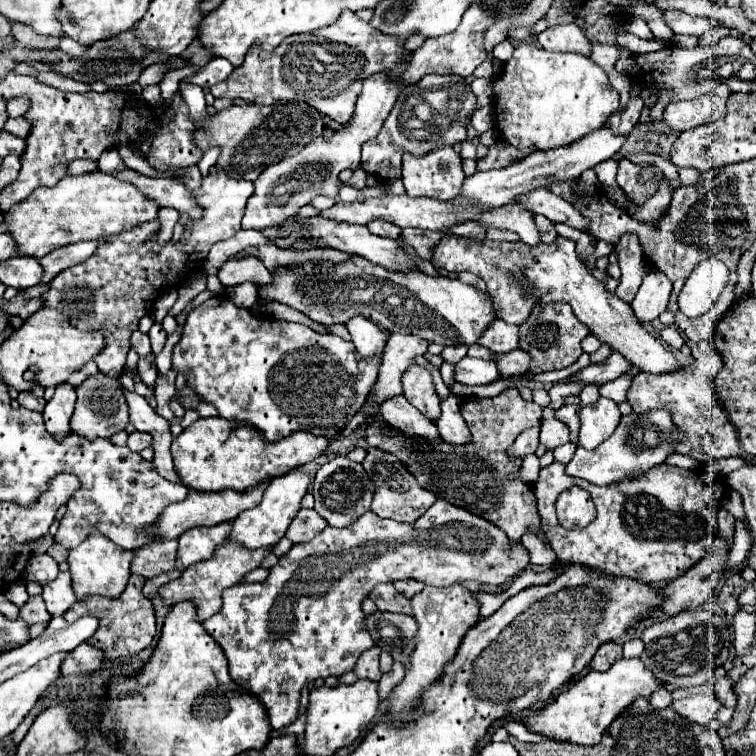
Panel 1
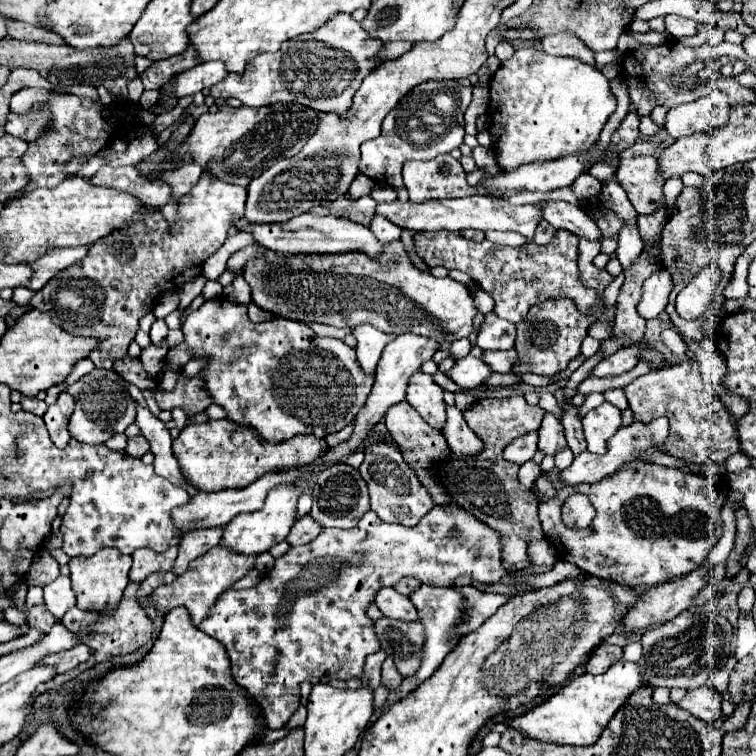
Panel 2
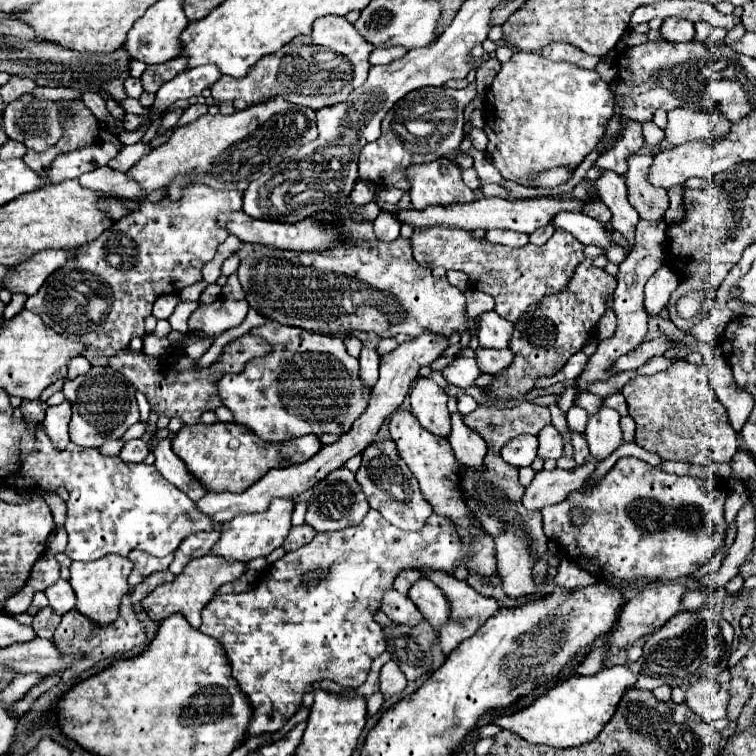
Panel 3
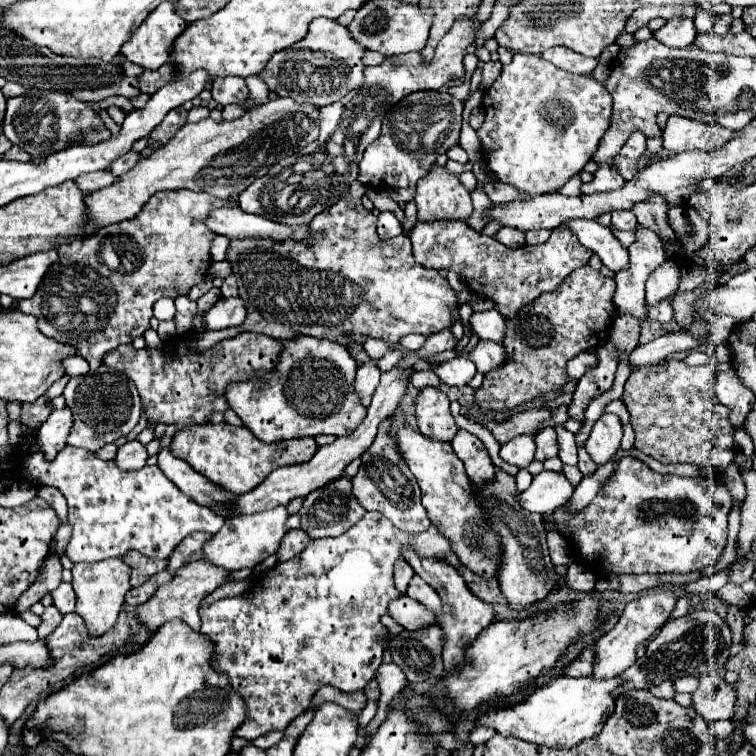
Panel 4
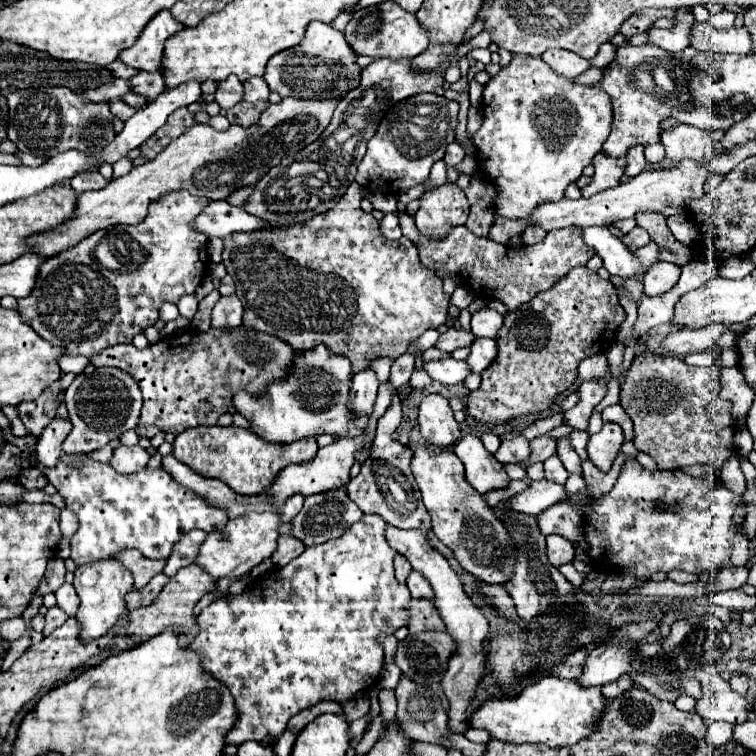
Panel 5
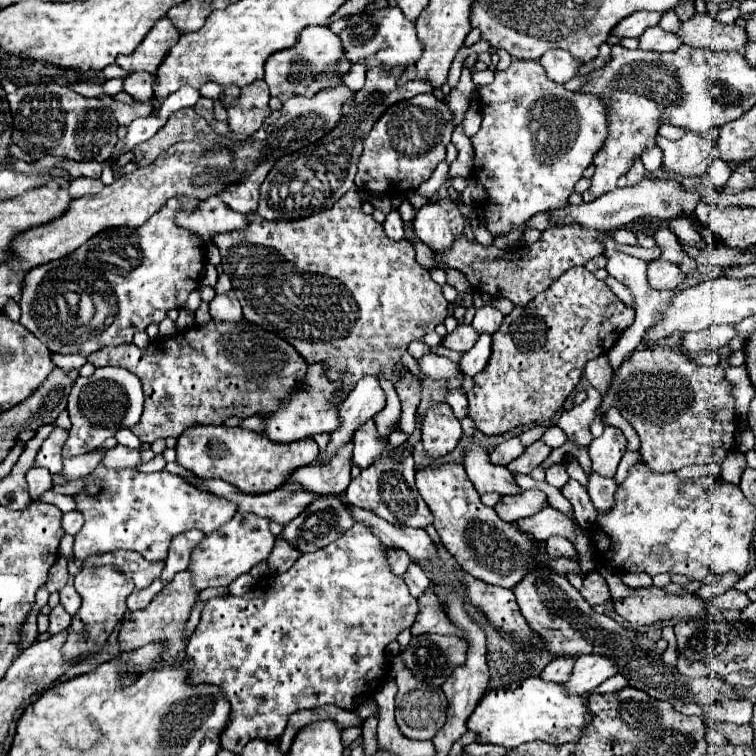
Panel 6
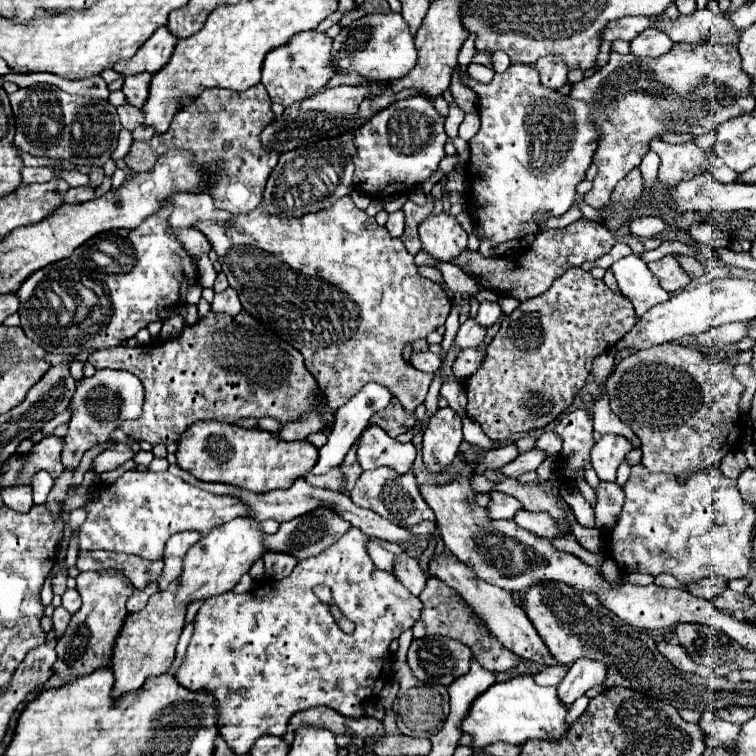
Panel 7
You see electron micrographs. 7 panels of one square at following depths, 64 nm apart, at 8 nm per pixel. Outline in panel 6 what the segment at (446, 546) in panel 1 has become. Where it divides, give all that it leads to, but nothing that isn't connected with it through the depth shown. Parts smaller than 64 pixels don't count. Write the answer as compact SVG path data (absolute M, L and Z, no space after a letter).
M356 522L338 540L316 552L302 554L294 566L278 576L270 576L262 590L248 590L244 596L210 598L200 622L186 646L186 658L194 662L190 682L208 682L222 688L232 706L222 748L238 754L248 740L278 740L290 714L318 704L336 704L352 710L354 698L376 692L386 680L386 646L406 630L416 612L406 600L390 600L388 548L366 522Z

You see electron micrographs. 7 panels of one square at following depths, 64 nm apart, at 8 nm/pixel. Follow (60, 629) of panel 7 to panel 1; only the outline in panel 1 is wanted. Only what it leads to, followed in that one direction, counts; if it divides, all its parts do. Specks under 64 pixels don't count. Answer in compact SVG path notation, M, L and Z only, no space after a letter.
M30 596L26 604L20 608L20 618L28 620L28 624L36 624L36 622L48 622L52 616L44 606L42 596Z

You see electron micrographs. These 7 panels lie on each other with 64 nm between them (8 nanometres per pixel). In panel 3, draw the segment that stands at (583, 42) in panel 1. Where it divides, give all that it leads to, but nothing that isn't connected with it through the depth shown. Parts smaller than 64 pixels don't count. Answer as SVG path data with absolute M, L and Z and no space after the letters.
M550 42L548 46L544 46L540 50L546 58L552 58L556 62L564 60L564 62L572 62L576 66L582 66L582 68L588 68L588 70L594 70L596 64L600 62L600 58L592 56L592 54L586 54L582 52L580 48L568 44L568 42Z

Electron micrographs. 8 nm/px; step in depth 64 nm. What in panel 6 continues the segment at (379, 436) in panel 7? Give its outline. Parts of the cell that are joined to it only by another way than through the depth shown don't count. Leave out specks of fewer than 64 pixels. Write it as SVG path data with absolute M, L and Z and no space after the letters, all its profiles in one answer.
M368 420L354 432L354 464L368 468L372 460L380 458L380 452L384 452L384 444L380 444L374 420Z

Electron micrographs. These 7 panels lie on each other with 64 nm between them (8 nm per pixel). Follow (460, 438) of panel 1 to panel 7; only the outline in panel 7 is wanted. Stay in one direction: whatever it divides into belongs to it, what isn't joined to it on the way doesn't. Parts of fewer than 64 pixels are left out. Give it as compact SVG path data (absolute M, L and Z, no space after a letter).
M478 468L478 470L474 470L474 476L484 476L484 478L492 480L494 482L492 492L504 492L504 494L518 498L524 504L524 508L530 512L548 512L564 526L564 532L570 532L570 526L564 518L564 510L556 502L558 488L554 488L552 484L548 484L548 482L542 482L542 486L522 484L516 478L508 478L500 470L492 470L492 468Z

